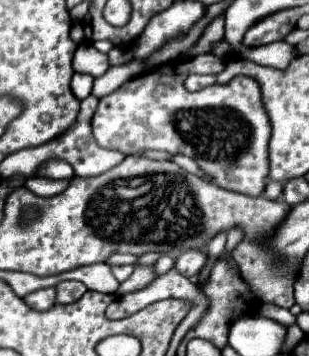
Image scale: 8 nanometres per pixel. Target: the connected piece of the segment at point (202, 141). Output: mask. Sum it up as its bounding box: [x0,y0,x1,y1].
[92,53,270,197]

